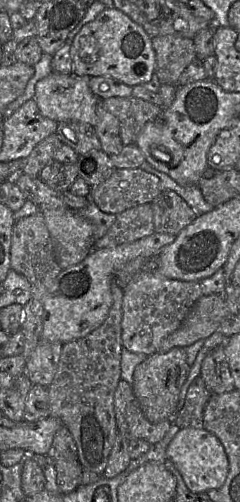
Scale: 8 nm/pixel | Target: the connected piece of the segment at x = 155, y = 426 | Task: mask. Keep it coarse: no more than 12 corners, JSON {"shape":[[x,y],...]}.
{"shape":[[120,380],[114,393],[118,433],[158,443],[170,428],[144,416],[130,383]]}

